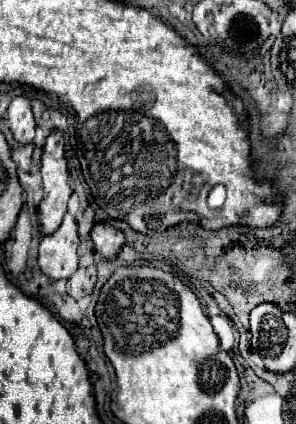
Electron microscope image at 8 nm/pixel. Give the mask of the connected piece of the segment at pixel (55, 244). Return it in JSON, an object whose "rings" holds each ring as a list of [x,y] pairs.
{"rings":[[[72,213],[64,215],[62,225],[52,235],[44,235],[40,241],[38,263],[44,275],[50,279],[68,279],[78,271],[78,223]]]}

